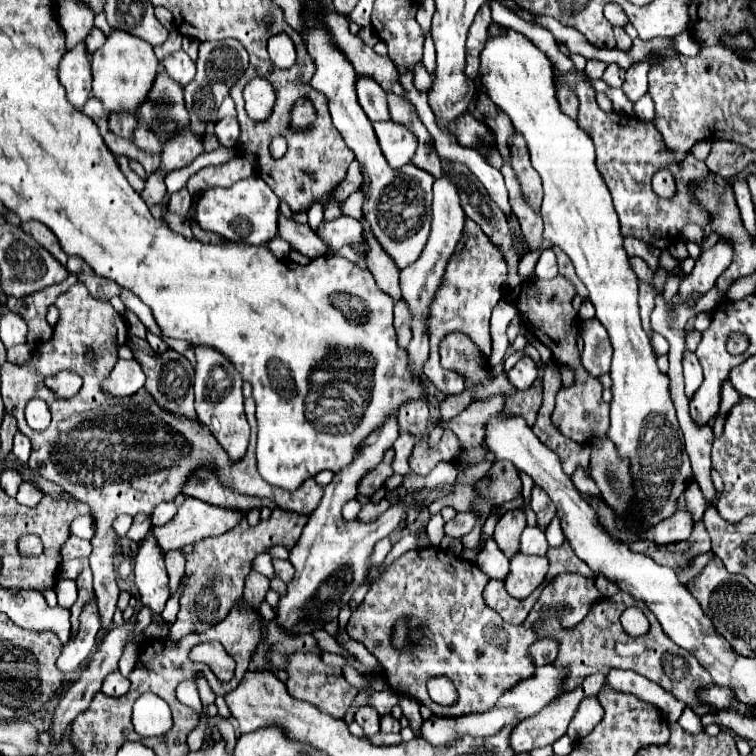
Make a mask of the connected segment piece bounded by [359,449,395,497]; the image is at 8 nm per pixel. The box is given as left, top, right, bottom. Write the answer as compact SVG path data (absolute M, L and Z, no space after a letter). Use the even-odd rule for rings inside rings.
M389 449L389 453L385 453L383 461L381 461L381 463L371 471L371 473L367 473L367 475L363 477L363 481L359 483L359 493L371 497L377 489L385 487L387 477L393 475L393 469L391 469L393 457L395 457L395 453L393 453L393 449Z

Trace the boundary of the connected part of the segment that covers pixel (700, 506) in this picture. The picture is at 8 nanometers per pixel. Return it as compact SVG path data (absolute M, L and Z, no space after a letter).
M689 485L687 487L687 491L685 491L685 505L687 505L687 511L693 517L693 523L699 523L701 517L703 517L703 511L707 509L707 503L703 501L699 485Z

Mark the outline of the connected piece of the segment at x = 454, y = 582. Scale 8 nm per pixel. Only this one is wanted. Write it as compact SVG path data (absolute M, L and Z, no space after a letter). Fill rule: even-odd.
M439 547L411 549L393 561L385 573L371 569L369 575L373 577L371 589L351 615L347 633L355 641L363 643L379 661L395 693L415 697L421 705L429 707L435 717L473 711L473 701L499 699L520 680L534 675L529 647L537 641L533 627L543 611L557 611L562 627L569 629L587 617L595 601L603 599L591 577L565 573L563 577L553 579L549 589L543 589L543 595L533 605L523 625L509 625L503 623L501 615L495 613L483 599L483 589L489 583L489 577L481 573L475 563L445 553ZM403 617L409 626L409 637L413 639L413 647L409 651L395 649L391 643L393 629ZM439 675L449 677L457 685L457 705L433 709L435 705L425 701L427 681Z

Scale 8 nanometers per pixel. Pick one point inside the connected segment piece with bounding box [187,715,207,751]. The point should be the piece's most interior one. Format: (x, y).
(196, 737)

